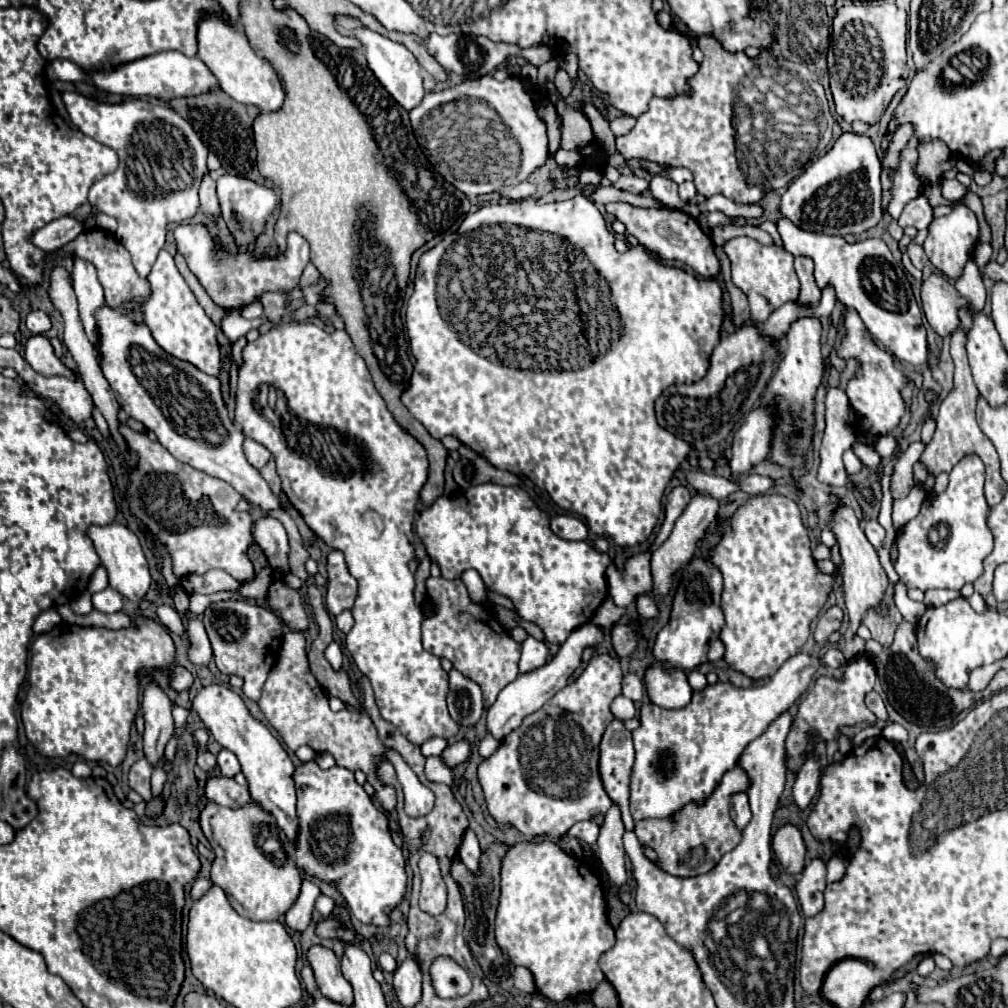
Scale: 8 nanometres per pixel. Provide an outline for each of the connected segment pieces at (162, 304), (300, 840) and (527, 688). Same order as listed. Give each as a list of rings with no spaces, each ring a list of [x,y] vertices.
[[[161,250],[157,256],[157,262],[153,264],[147,282],[151,284],[151,296],[143,304],[143,308],[137,308],[137,302],[125,302],[123,308],[133,308],[143,312],[145,322],[151,328],[151,334],[155,342],[171,356],[185,360],[199,368],[205,374],[217,376],[221,362],[219,362],[219,344],[217,344],[217,326],[209,320],[205,310],[199,306],[195,294],[187,286],[185,278],[179,274],[173,256],[167,250]]]
[[[305,762],[295,770],[293,778],[297,786],[297,814],[301,820],[301,832],[295,842],[297,864],[305,868],[307,874],[323,882],[335,882],[357,920],[379,928],[389,926],[391,912],[403,902],[407,894],[407,872],[403,852],[389,836],[385,812],[373,804],[363,786],[355,782],[353,772],[347,768],[333,766],[329,770],[321,770],[315,762]]]
[[[583,624],[575,632],[571,632],[571,636],[563,642],[561,650],[543,668],[537,668],[535,672],[519,674],[517,680],[513,680],[509,686],[505,686],[499,692],[495,704],[491,704],[491,708],[487,710],[487,734],[491,734],[497,740],[503,740],[509,732],[513,732],[515,728],[519,728],[519,724],[523,722],[525,716],[537,712],[551,696],[555,696],[555,692],[559,692],[561,688],[565,688],[569,676],[575,672],[575,668],[581,666],[581,662],[579,662],[581,652],[587,646],[597,644],[601,640],[603,640],[603,630],[599,626],[595,626],[595,624]]]

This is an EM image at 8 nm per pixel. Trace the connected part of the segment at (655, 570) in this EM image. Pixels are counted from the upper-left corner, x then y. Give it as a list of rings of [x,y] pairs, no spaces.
[[[695,492],[693,498],[689,500],[687,508],[683,510],[683,514],[679,516],[679,520],[675,522],[669,538],[653,552],[653,558],[651,558],[651,574],[653,574],[653,592],[655,592],[657,598],[667,596],[667,592],[671,588],[673,574],[693,558],[695,548],[697,548],[697,542],[703,538],[703,534],[709,528],[709,524],[713,522],[717,510],[719,510],[719,502],[713,496]]]

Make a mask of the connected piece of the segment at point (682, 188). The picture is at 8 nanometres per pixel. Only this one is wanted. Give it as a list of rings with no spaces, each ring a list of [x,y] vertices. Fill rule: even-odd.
[[[683,182],[678,186],[678,194],[681,196],[681,200],[687,204],[691,202],[695,196],[697,196],[697,190],[695,190],[695,184],[693,182]]]

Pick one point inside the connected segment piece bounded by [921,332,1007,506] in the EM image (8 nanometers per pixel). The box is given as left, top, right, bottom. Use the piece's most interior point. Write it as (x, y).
(957, 434)

